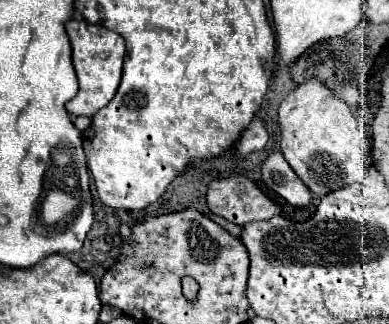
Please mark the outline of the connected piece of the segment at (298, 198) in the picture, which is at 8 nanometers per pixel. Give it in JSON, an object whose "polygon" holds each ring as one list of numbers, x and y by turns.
{"polygon":[[272,153,264,159,262,181,294,207,306,207,312,201,312,195,306,191,306,185,298,179,298,175,294,175,282,153]]}

